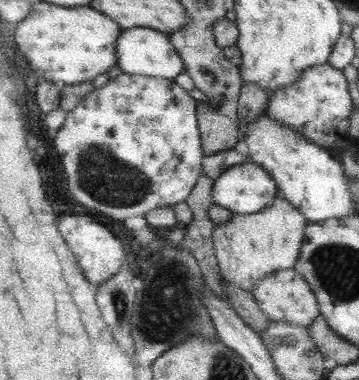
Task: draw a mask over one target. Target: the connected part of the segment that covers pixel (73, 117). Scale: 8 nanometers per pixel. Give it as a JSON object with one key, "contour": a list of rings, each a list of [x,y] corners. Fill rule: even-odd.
{"contour":[[[120,74],[115,78],[108,80],[104,87],[95,88],[83,100],[76,109],[66,113],[66,119],[63,126],[57,131],[54,138],[55,151],[58,153],[61,163],[64,165],[67,174],[68,190],[72,193],[74,201],[78,201],[85,207],[94,209],[103,213],[112,219],[125,221],[134,216],[145,216],[150,210],[159,207],[173,206],[184,202],[192,193],[194,186],[198,183],[199,177],[204,174],[205,167],[203,161],[205,153],[203,152],[203,142],[199,127],[199,115],[197,99],[191,96],[191,91],[184,89],[175,79],[152,77],[147,75]]]}

